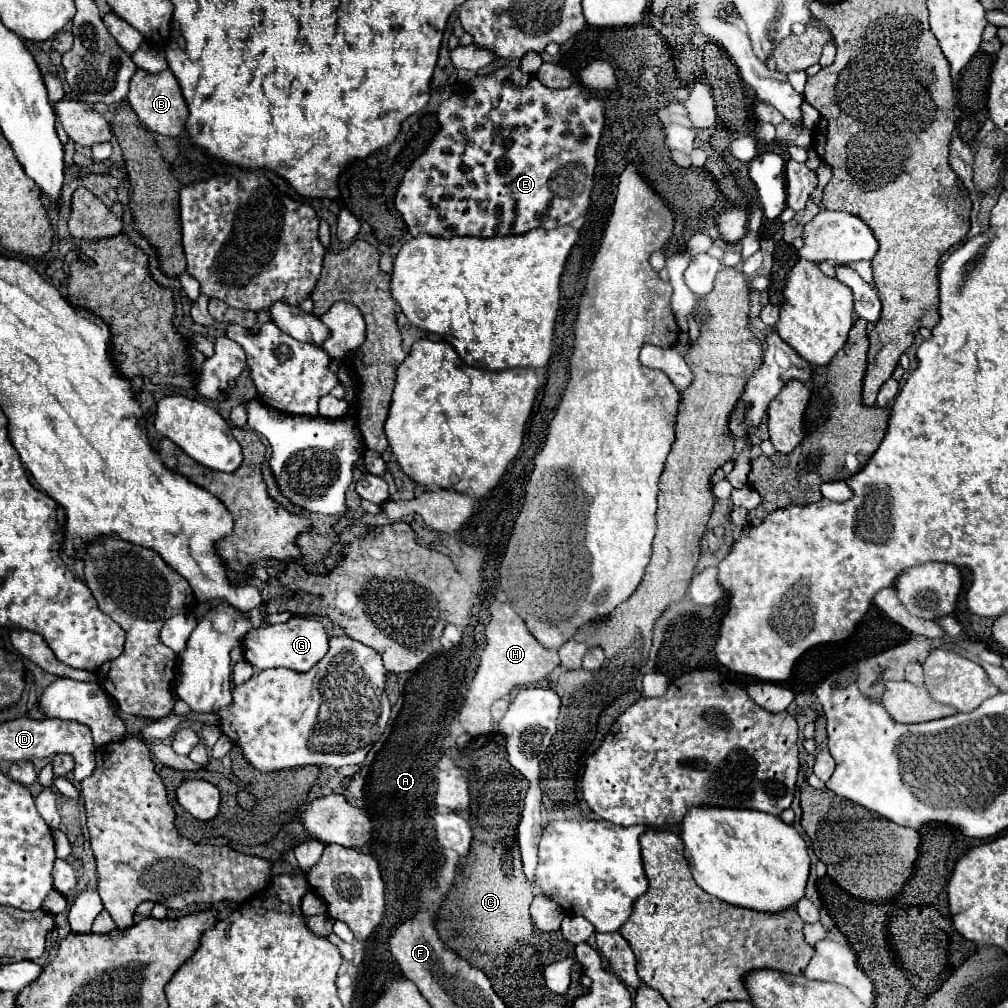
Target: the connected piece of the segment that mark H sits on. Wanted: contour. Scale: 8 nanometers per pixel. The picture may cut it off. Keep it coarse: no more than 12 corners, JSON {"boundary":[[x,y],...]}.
{"boundary":[[507,603],[491,605],[487,645],[459,721],[491,731],[491,705],[559,667]]}

